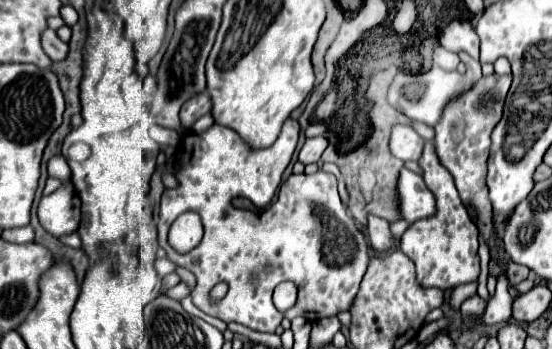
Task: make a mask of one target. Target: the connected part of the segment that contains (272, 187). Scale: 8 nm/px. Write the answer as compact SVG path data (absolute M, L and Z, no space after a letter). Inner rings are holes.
M287 119L275 143L265 149L251 149L241 139L241 135L237 131L231 131L229 127L223 127L223 125L213 125L211 129L207 129L201 135L197 135L197 133L189 135L189 131L187 131L187 135L183 135L183 139L181 139L177 157L179 157L183 169L177 175L179 187L165 189L165 193L161 197L159 245L167 251L167 257L175 265L189 269L197 277L197 285L191 295L193 303L207 315L213 315L225 323L235 321L235 323L241 323L255 331L273 333L283 319L283 315L275 309L275 305L271 301L273 289L281 281L293 281L299 289L297 303L285 313L285 317L289 317L289 319L297 317L297 313L305 315L305 317L313 317L313 319L315 319L315 315L333 317L341 311L349 311L349 307L353 305L353 301L357 297L359 283L361 283L365 269L369 265L369 243L365 239L365 233L357 225L357 221L349 215L347 205L339 197L337 177L331 173L317 171L315 175L292 174L281 183L283 171L287 169L297 147L299 128L297 120ZM201 155L203 155L203 159L205 159L205 155L209 155L209 163L205 167L205 161L203 161L203 169L201 169ZM235 197L247 197L259 209L255 209L255 211L235 209L231 205L231 201ZM191 209L201 215L205 235L203 235L203 241L199 243L199 247L195 247L191 253L179 255L167 243L167 231L169 231L171 223L177 219L177 215L191 211ZM221 281L225 281L229 285L229 293L223 299L213 301L209 293Z

